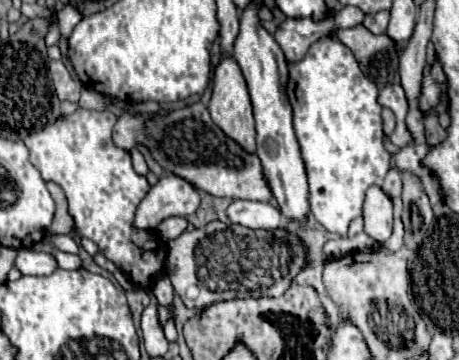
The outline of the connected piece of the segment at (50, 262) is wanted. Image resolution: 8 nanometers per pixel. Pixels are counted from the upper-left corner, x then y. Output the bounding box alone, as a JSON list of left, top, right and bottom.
[16,249,58,275]

